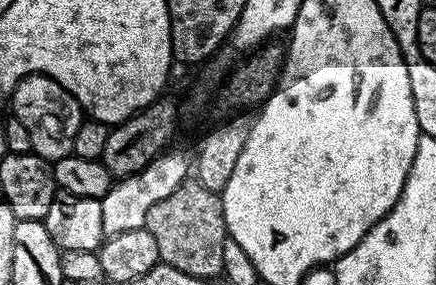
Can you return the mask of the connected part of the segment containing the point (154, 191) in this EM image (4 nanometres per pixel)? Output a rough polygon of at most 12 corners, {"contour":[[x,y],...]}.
{"contour":[[159,152],[101,198],[106,237],[146,228],[148,211],[192,161]]}

